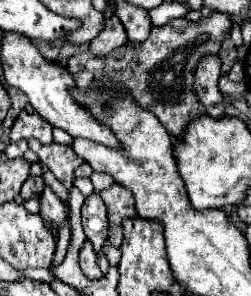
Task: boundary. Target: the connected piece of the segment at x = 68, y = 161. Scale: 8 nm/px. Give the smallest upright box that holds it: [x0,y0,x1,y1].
[29,138,83,190]

